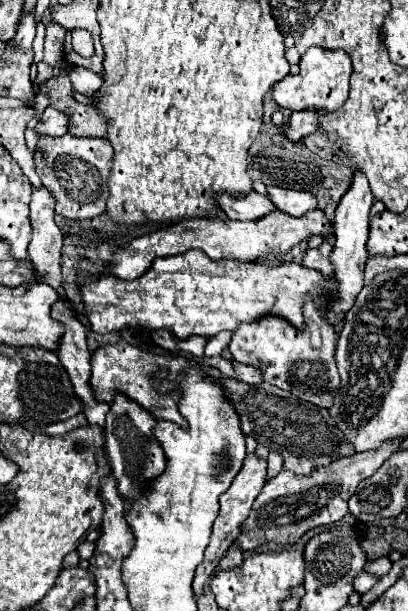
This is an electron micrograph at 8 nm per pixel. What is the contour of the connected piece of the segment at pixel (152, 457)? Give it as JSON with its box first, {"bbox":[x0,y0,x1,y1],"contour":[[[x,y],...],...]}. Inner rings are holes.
{"bbox":[104,392,166,500],"contour":[[[122,392],[114,394],[114,402],[110,406],[110,412],[106,414],[104,434],[106,434],[106,452],[112,466],[112,476],[118,482],[118,490],[122,498],[130,498],[130,500],[138,498],[140,490],[148,486],[148,480],[156,478],[166,466],[164,452],[152,436],[154,426],[156,420],[146,408],[142,408],[138,402],[130,400]]]}

